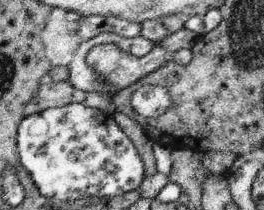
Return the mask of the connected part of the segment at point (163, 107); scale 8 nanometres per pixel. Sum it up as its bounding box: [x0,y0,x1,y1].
[131,85,170,119]

